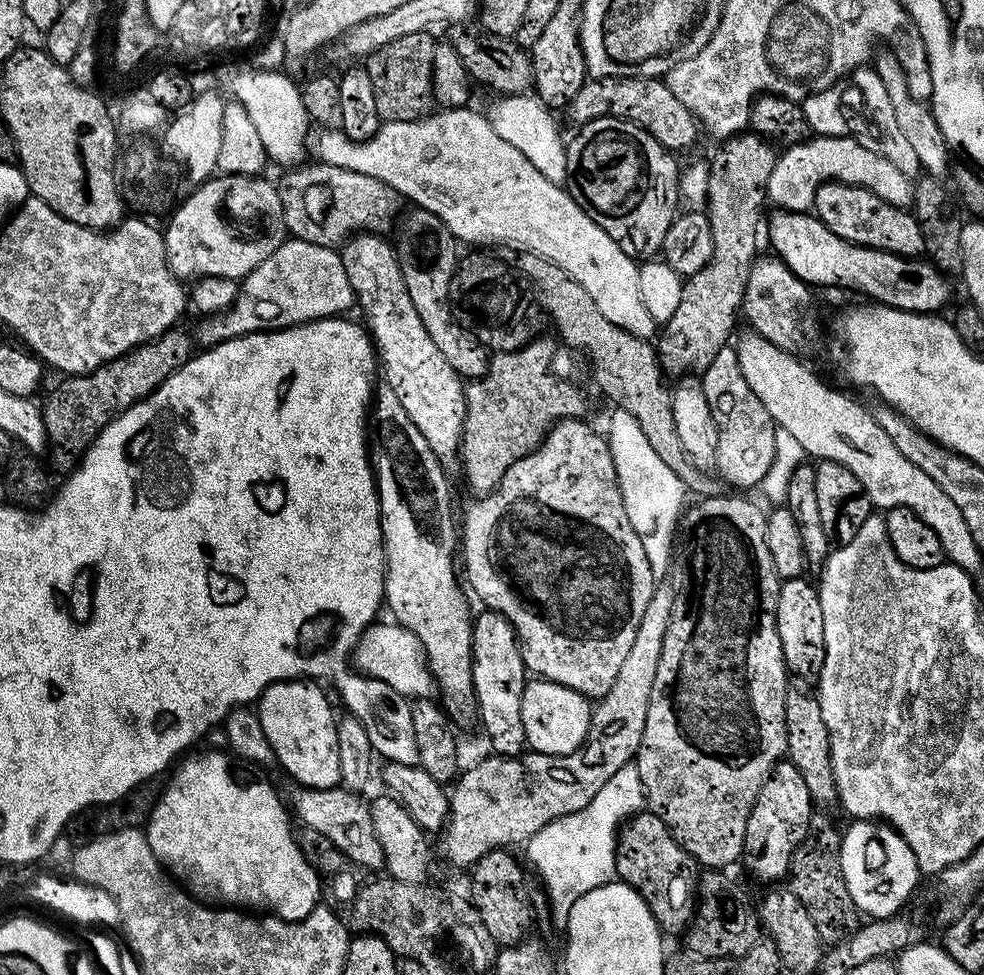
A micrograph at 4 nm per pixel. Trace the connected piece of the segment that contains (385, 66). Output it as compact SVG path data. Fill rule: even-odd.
M427 31L406 34L367 57L370 86L374 86L374 103L378 105L381 121L418 120L433 111L432 59L437 41L428 35Z

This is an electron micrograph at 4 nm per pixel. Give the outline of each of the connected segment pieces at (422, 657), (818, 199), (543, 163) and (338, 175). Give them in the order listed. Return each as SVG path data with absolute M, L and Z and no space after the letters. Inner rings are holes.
M375 621L360 635L353 652L353 667L361 675L386 683L405 698L429 697L434 690L434 681L428 668L424 647L410 630L395 622L386 622Z
M832 180L814 194L811 211L830 231L852 244L909 258L919 257L924 252L922 230L913 213L908 208L898 208L890 206L890 202L882 202L878 194L862 186L850 186Z
M520 93L497 97L489 110L486 110L486 115L491 126L494 127L494 132L500 138L505 139L522 153L544 177L561 185L567 181L568 177L566 174L567 145L553 114L547 108L549 107L539 96Z
M319 162L306 165L289 169L277 183L285 229L291 237L334 248L361 232L386 234L390 220L397 216L404 204L399 192L380 179L356 171Z

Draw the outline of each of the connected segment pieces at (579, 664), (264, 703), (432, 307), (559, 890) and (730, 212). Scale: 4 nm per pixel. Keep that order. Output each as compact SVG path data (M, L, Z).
M583 419L559 420L548 431L536 451L526 454L500 479L499 484L491 492L476 498L462 516L462 572L468 575L467 587L472 587L471 595L484 603L483 607L490 612L502 614L514 626L516 641L520 644L520 653L525 669L533 677L549 680L555 684L566 686L575 692L581 692L589 701L596 702L607 695L618 678L618 670L622 670L622 662L630 646L634 643L634 634L638 634L638 622L650 606L650 598L654 591L654 577L650 570L650 562L646 558L646 550L642 550L642 542L638 534L634 534L634 526L630 526L630 518L626 518L626 506L622 506L622 494L616 481L616 467L612 461L612 452L608 441L584 424Z
M307 678L283 680L271 684L260 695L258 701L260 725L266 738L268 740L338 740L336 733L338 716L332 713L332 704L323 690L325 691L319 683Z
M413 207L411 211L415 222L418 223L420 233L417 236L406 237L401 244L398 244L398 259L402 278L406 282L406 294L410 294L410 302L414 302L414 310L418 310L418 318L422 318L422 326L426 326L426 334L430 334L434 346L438 346L442 358L446 358L446 362L450 362L450 366L456 371L456 375L468 382L478 380L488 372L490 353L487 348L482 346L482 342L478 342L478 338L474 338L474 334L470 334L470 330L466 330L456 321L452 307L448 305L447 301L450 294L450 282L453 274L456 273L458 263L458 255L456 256L458 241L455 236L450 234L450 230L445 224L425 208Z
M631 763L618 770L618 774L614 774L614 778L610 778L610 782L606 782L606 786L602 786L602 790L598 790L598 794L594 794L592 801L582 810L566 814L550 825L552 860L546 861L540 872L544 875L544 884L548 887L549 894L552 895L552 916L560 926L567 925L568 912L582 894L609 883L616 876L616 837L625 821L641 811L645 804L642 778L638 778L635 763Z
M751 130L737 132L735 136L727 137L721 144L724 145L713 154L712 160L707 161L706 215L710 222L710 238L714 240L714 254L710 254L710 262L702 266L698 274L683 281L678 310L674 310L674 314L670 314L670 318L662 325L662 331L654 344L656 357L660 359L660 368L669 377L683 378L689 374L702 374L710 366L710 362L714 362L718 350L729 347L733 339L732 327L736 324L736 316L738 317L741 311L743 294L747 288L749 269L758 256L756 235L759 232L761 235L762 232L760 207L766 204L766 185L770 178L770 170L774 170L776 165L778 152L763 136Z

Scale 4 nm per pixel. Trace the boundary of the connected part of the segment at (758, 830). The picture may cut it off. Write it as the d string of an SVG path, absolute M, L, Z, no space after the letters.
M789 760L777 763L759 791L746 824L746 838L740 860L754 879L774 884L789 873L794 852L811 833L810 820L813 813L814 801L798 768Z

